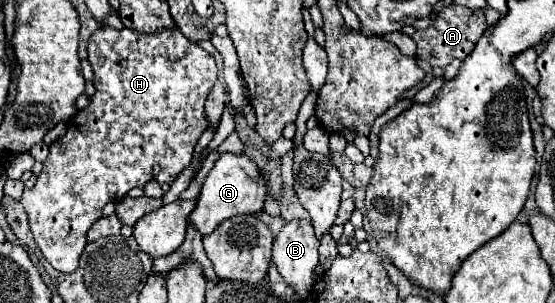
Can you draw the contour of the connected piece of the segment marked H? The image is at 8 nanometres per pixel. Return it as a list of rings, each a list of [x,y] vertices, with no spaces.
[[[101,27],[101,29],[95,31],[95,35],[89,41],[89,63],[91,63],[91,67],[95,71],[93,83],[97,87],[97,93],[91,97],[91,105],[85,107],[83,111],[79,111],[75,115],[75,119],[71,119],[67,123],[67,133],[61,139],[57,139],[55,143],[51,143],[49,157],[43,161],[43,173],[37,177],[35,187],[33,189],[25,189],[23,191],[23,197],[21,197],[21,205],[27,211],[29,227],[31,227],[31,233],[33,233],[33,239],[35,239],[37,247],[41,249],[41,253],[45,255],[45,259],[57,271],[61,271],[61,273],[71,273],[73,269],[77,269],[79,257],[81,257],[81,253],[83,253],[83,249],[87,245],[87,231],[101,217],[101,211],[103,211],[103,207],[109,201],[119,201],[123,195],[127,195],[129,189],[133,189],[133,187],[145,187],[145,183],[151,181],[151,179],[157,179],[159,183],[171,185],[175,181],[175,177],[191,163],[195,143],[201,137],[201,133],[207,129],[207,119],[205,119],[203,105],[205,105],[205,99],[207,99],[209,91],[213,89],[213,85],[217,81],[217,65],[215,65],[215,59],[205,49],[201,49],[197,43],[189,41],[187,37],[183,37],[183,33],[179,33],[179,29],[163,31],[163,33],[155,33],[155,35],[141,35],[141,33],[135,33],[131,29],[117,31],[117,29]]]

